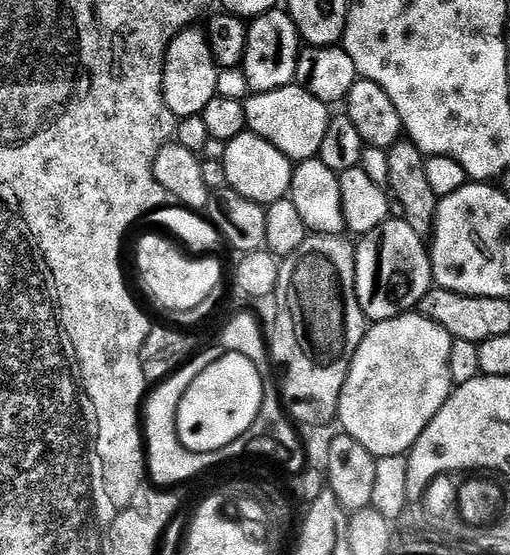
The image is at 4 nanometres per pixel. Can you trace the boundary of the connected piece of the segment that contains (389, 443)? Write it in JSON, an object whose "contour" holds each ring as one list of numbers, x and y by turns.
{"contour":[[419,311,374,322,363,337,361,347,357,347,353,355,349,375,341,391,337,421,343,424,340,425,342,432,357,439,357,443,361,443,361,447,365,447,365,451,372,453,376,459,401,457,410,453,417,439,421,439,425,427,429,427,437,411,441,411,443,404,451,398,453,386,449,359,452,340,445,327,433,323]]}

